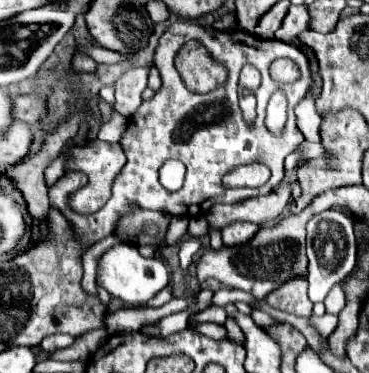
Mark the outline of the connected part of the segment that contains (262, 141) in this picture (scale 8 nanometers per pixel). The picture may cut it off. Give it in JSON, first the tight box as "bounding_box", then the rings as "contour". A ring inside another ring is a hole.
{"bounding_box":[49,21,309,245],"contour":[[[175,21],[161,35],[159,45],[157,45],[155,55],[153,55],[153,63],[161,73],[163,85],[153,95],[153,99],[143,101],[143,105],[133,115],[133,119],[131,119],[131,123],[121,139],[123,151],[127,155],[127,163],[121,169],[119,177],[115,177],[115,181],[113,181],[111,199],[97,213],[85,217],[85,215],[71,211],[67,205],[67,195],[71,191],[87,185],[88,178],[85,174],[69,171],[63,177],[59,177],[55,181],[55,185],[49,187],[51,205],[55,205],[55,209],[59,209],[59,213],[63,213],[63,217],[67,217],[67,221],[71,221],[75,235],[85,245],[95,245],[97,241],[109,237],[115,229],[115,221],[119,221],[119,217],[123,217],[123,213],[131,213],[131,207],[135,207],[135,205],[139,205],[139,209],[159,209],[159,211],[165,211],[169,215],[185,215],[185,217],[193,215],[195,217],[195,215],[205,215],[211,209],[211,205],[215,205],[215,203],[239,203],[239,201],[245,201],[249,197],[267,195],[283,179],[285,157],[305,139],[303,133],[297,129],[297,117],[293,113],[293,109],[305,97],[307,85],[309,85],[309,59],[299,47],[295,47],[291,43],[277,41],[277,39],[261,39],[257,35],[243,33],[241,29],[231,29],[231,31],[211,29],[211,31],[207,31],[205,27],[189,23],[189,21]],[[191,39],[201,41],[209,49],[209,53],[213,53],[219,61],[223,61],[229,67],[227,83],[205,93],[205,95],[191,93],[185,87],[185,83],[181,81],[181,77],[173,65],[173,57],[179,51],[179,47]],[[279,57],[287,57],[299,67],[301,77],[297,81],[279,83],[275,79],[271,79],[269,65]],[[245,63],[251,63],[253,67],[257,67],[261,77],[263,77],[261,87],[257,89],[257,117],[251,123],[247,123],[243,119],[243,113],[241,113],[239,103],[237,103],[237,79],[239,79],[239,71]],[[279,87],[289,97],[289,121],[287,121],[281,137],[275,139],[275,135],[271,135],[267,131],[263,119],[265,119],[267,99]],[[165,159],[179,159],[187,167],[185,185],[175,193],[167,191],[159,181],[159,169],[161,169]],[[249,163],[263,163],[271,169],[271,177],[263,187],[225,189],[221,185],[221,179],[227,173],[231,173],[239,165],[249,165]]]}

